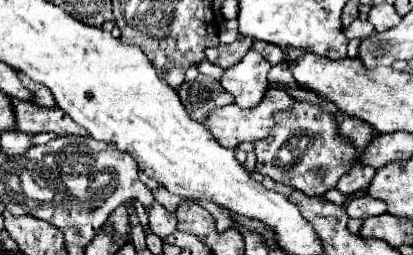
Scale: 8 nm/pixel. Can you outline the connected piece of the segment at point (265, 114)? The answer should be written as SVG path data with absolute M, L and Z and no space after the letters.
M269 88L265 92L265 98L261 100L259 106L255 106L251 110L243 110L237 104L229 104L225 108L217 108L217 110L213 110L207 116L205 126L211 130L211 134L215 136L215 140L221 146L225 146L225 148L237 148L241 142L257 142L261 138L267 138L269 130L273 130L273 114L277 114L279 110L289 110L291 106L293 106L293 98L285 90Z

